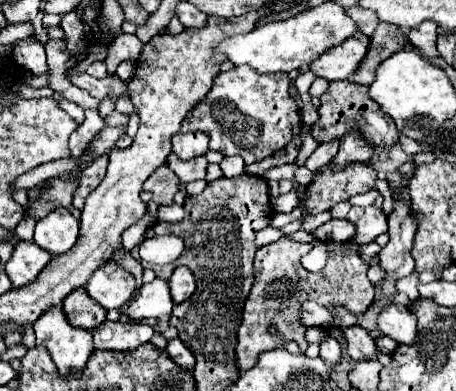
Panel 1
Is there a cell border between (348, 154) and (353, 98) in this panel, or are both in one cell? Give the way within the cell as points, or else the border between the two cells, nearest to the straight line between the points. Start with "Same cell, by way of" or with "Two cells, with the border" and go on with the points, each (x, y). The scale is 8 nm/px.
Two cells, with the border (339, 141), (348, 132), (357, 130), (359, 135), (363, 136), (363, 139), (371, 147), (375, 148)

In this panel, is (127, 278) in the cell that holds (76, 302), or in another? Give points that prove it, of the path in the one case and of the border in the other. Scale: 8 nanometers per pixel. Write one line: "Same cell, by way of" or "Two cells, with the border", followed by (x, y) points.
Two cells, with the border (85, 287), (86, 292), (88, 292), (88, 294), (94, 300), (96, 300), (96, 302), (98, 302), (100, 306), (103, 306), (107, 311)

